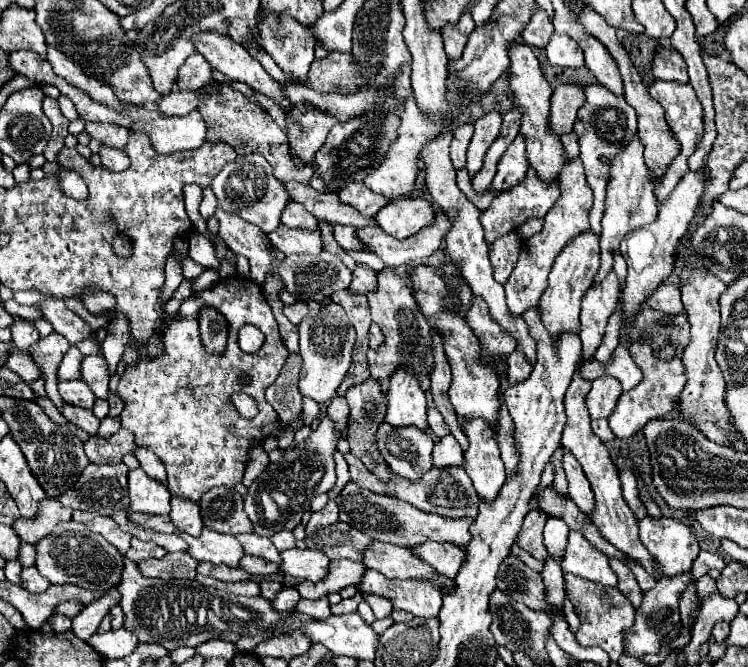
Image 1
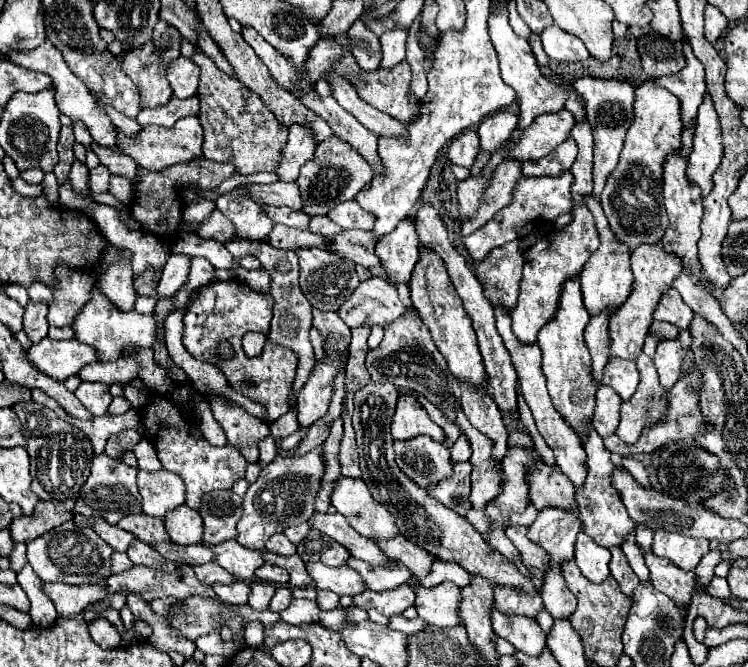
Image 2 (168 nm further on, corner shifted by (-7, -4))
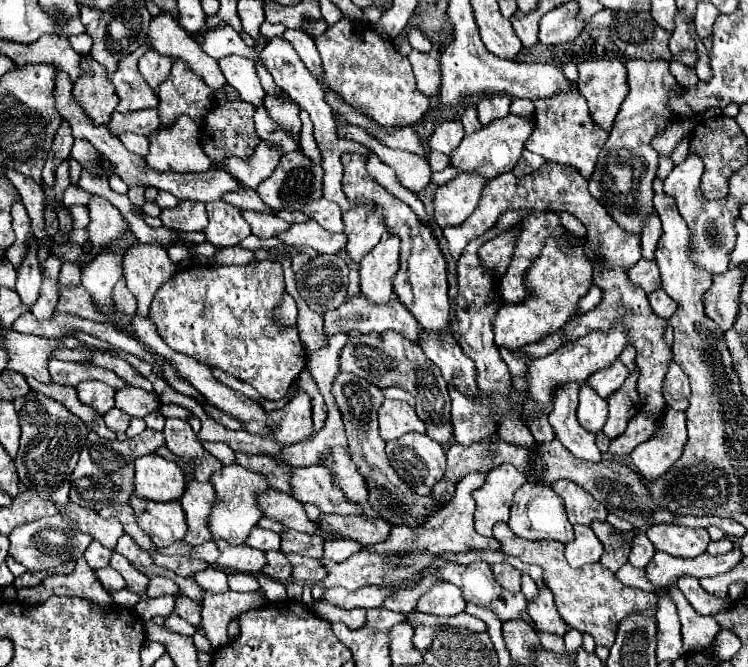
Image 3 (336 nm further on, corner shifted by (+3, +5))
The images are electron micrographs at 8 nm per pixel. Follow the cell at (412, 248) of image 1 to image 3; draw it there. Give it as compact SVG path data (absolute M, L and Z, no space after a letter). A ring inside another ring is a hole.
M305 221L299 225L291 225L289 231L281 231L281 235L275 235L281 243L293 245L293 247L309 247L317 253L337 253L345 249L345 235L343 233L329 233L315 221Z

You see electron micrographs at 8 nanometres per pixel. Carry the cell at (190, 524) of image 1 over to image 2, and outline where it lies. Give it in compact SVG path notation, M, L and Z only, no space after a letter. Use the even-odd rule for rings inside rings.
M187 504L179 506L177 510L165 516L165 528L175 544L189 546L199 544L203 540L203 520L199 512L187 508Z

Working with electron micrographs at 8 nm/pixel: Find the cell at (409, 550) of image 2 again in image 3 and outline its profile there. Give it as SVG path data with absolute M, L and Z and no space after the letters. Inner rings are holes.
M321 515L317 527L321 531L335 531L343 539L353 539L361 545L381 543L391 531L391 525L383 519L365 519L361 515Z

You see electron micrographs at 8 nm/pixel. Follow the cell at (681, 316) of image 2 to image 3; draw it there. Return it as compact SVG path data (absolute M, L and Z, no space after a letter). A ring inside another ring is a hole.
M663 289L653 291L649 295L649 303L651 303L653 311L663 319L669 319L673 315L673 311L677 311L677 303L673 303L673 299L669 299L669 295L665 295Z

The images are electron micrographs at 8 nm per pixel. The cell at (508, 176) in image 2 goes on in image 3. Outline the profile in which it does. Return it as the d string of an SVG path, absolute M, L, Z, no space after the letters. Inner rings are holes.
M459 173L453 181L437 187L433 199L433 219L441 229L463 223L479 205L487 179L475 173Z

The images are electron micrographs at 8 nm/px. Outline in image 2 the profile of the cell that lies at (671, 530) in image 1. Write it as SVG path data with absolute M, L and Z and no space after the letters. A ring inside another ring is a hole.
M659 530L653 534L653 554L671 560L683 570L693 570L699 560L709 552L709 542L699 538L679 536L677 532Z

